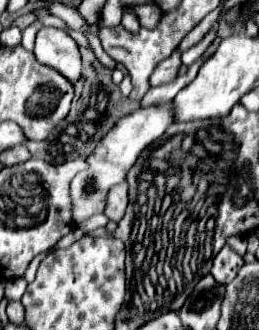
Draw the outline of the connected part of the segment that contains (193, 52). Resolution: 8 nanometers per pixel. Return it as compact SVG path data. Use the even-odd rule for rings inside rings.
M216 22L214 28L204 36L204 40L202 40L200 44L196 44L194 48L190 48L190 50L186 50L186 52L182 54L182 64L184 64L184 66L192 66L192 64L204 54L204 50L210 46L210 42L212 42L214 36L216 36L216 30L218 30L218 22Z

